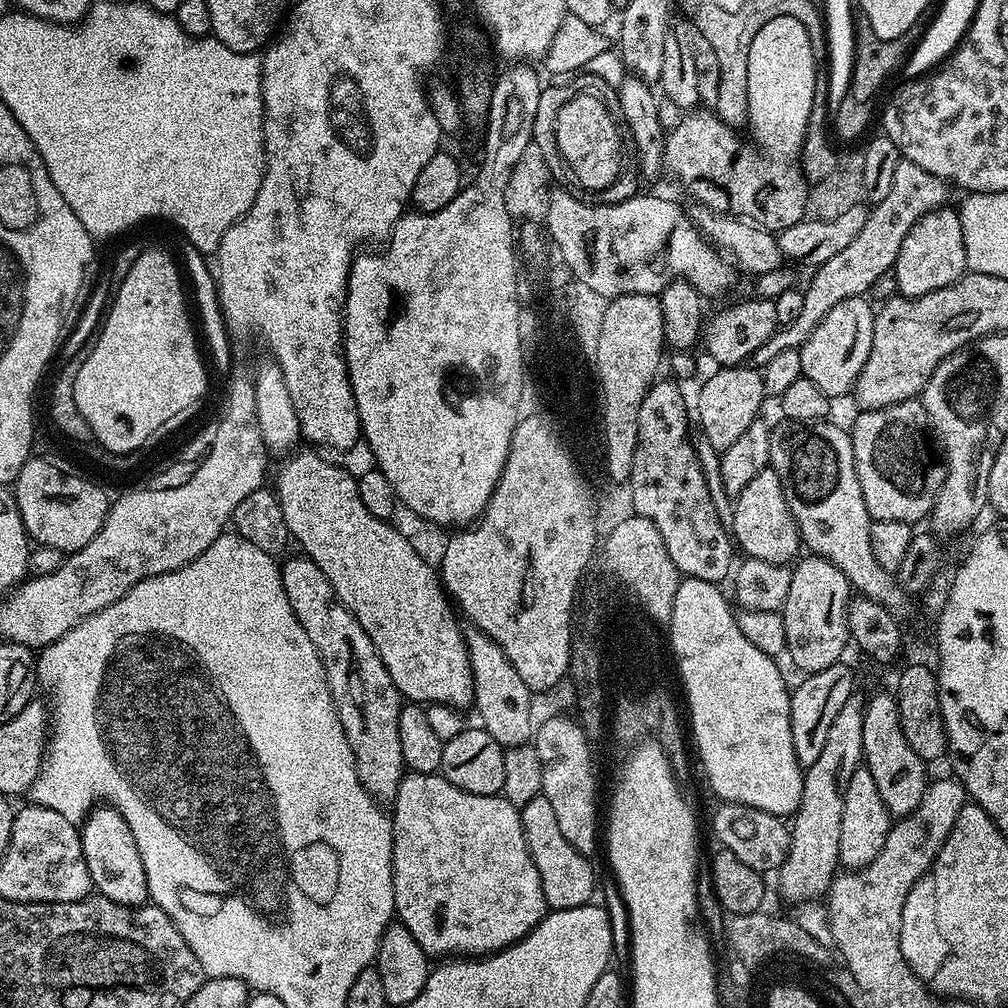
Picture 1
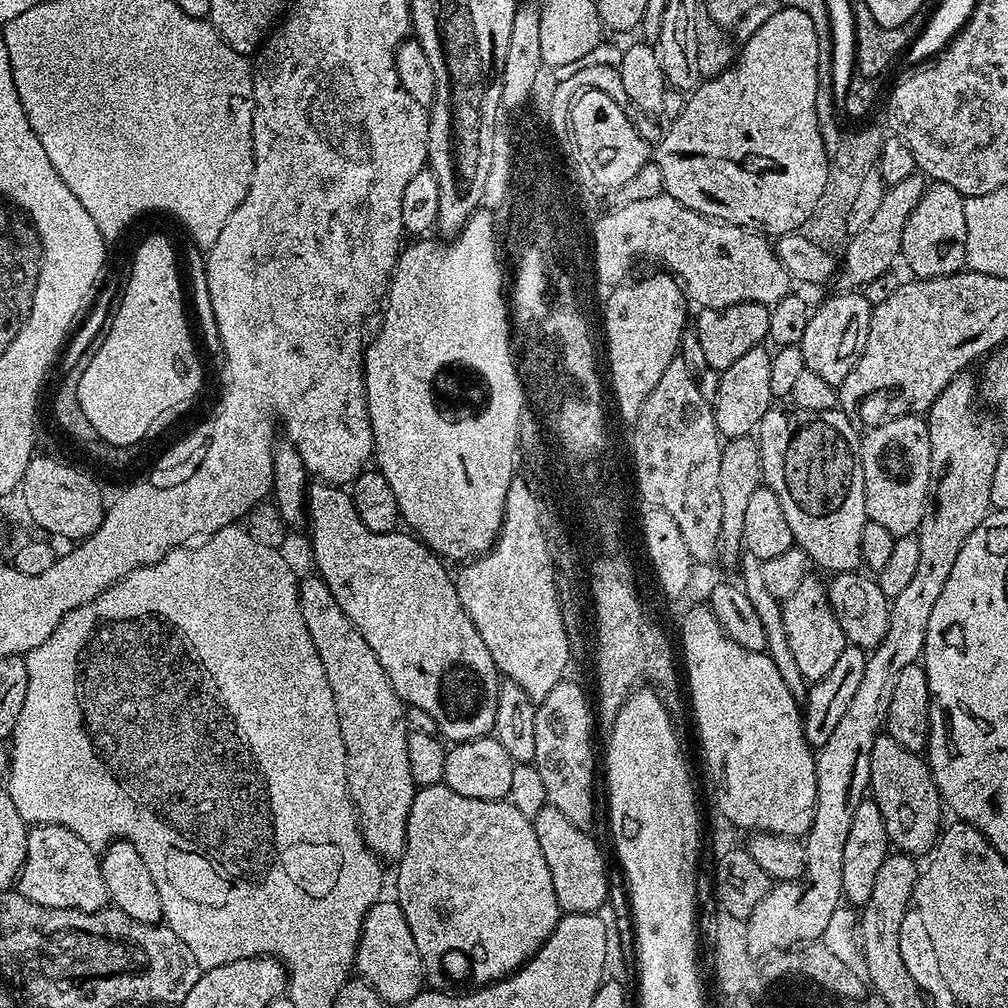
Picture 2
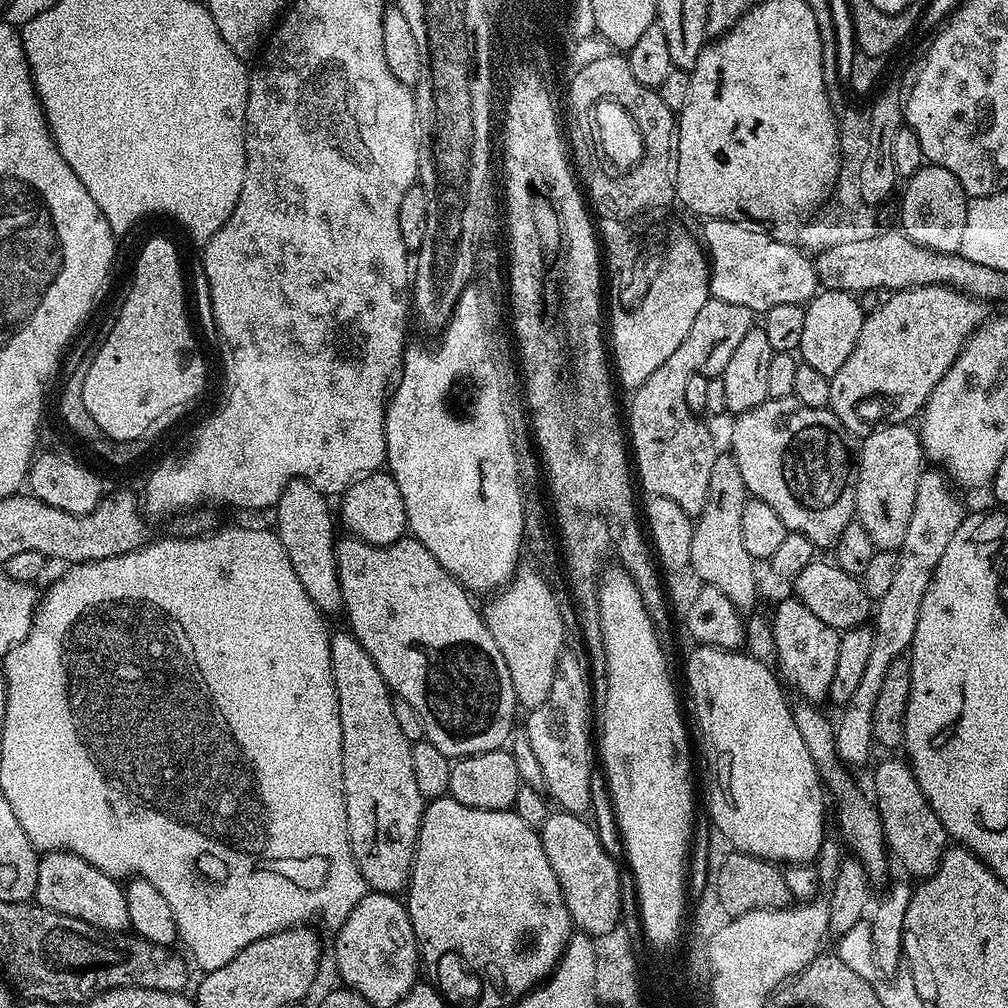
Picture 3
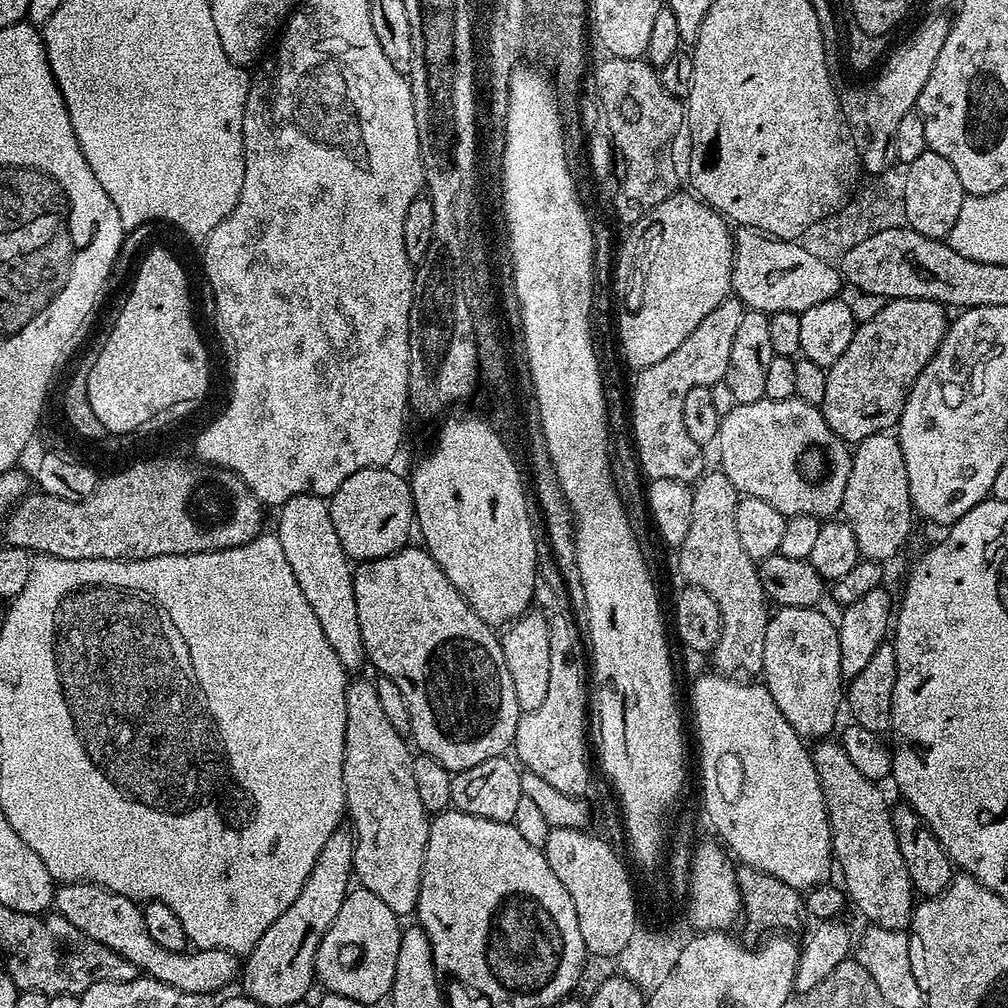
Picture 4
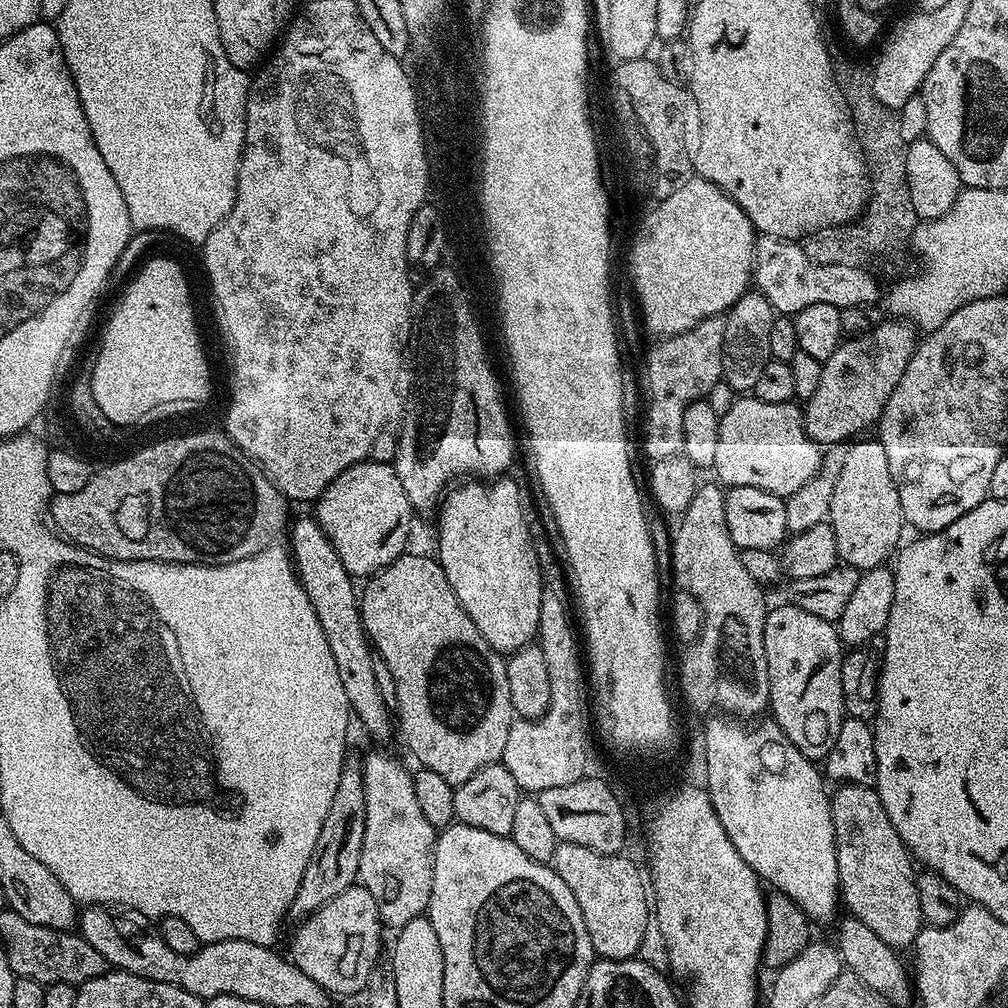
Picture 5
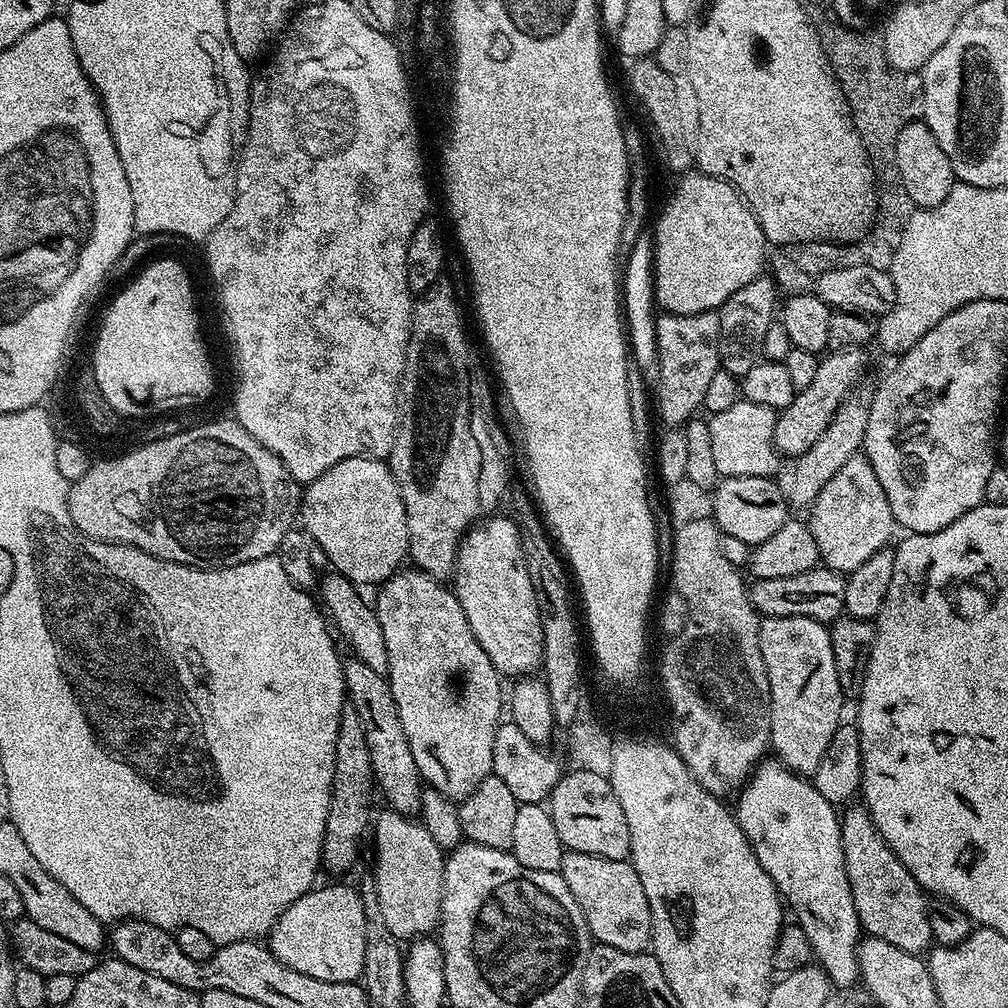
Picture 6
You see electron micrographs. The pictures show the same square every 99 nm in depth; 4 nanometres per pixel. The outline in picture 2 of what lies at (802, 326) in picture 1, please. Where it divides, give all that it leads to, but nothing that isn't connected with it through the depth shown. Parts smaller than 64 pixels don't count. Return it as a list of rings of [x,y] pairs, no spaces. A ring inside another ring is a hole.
[[[914,174],[910,178],[904,179],[903,182],[894,182],[885,187],[884,197],[882,203],[878,205],[878,211],[871,216],[870,222],[866,222],[866,226],[862,226],[862,230],[851,233],[852,241],[844,248],[844,260],[842,256],[842,263],[838,268],[838,281],[840,280],[841,289],[863,289],[864,285],[874,278],[878,278],[878,274],[889,271],[895,265],[892,263],[900,256],[902,230],[906,226],[914,206],[922,198],[925,187],[925,177],[920,174]]]

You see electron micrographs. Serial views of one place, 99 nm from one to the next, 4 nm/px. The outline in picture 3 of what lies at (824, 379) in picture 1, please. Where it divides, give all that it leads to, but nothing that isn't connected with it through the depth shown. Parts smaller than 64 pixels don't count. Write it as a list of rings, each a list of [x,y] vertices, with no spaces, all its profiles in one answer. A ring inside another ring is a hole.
[[[839,288],[817,291],[808,301],[804,313],[806,323],[798,349],[799,359],[831,378],[838,374],[842,362],[854,354],[854,345],[858,342],[858,334],[862,334],[862,322],[866,314],[853,293],[842,292]]]

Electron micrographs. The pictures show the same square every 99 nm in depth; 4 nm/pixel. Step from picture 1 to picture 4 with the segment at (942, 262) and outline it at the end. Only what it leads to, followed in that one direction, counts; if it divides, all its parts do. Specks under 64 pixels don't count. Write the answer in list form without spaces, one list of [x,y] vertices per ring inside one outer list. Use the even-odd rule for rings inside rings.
[[[929,150],[923,152],[918,158],[914,158],[914,162],[907,164],[903,171],[902,187],[907,227],[931,240],[944,240],[950,234],[950,230],[954,230],[958,210],[962,210],[962,202],[966,195],[962,182],[958,182],[958,170],[954,170],[954,166],[950,166],[950,162],[946,162],[946,158],[942,158],[942,154]]]

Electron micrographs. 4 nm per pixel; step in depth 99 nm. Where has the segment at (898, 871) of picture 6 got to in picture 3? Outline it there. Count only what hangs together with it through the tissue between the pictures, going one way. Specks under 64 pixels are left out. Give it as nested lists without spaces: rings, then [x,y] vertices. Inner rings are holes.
[[[795,697],[790,707],[794,724],[798,726],[798,732],[806,744],[810,758],[814,758],[821,781],[827,786],[831,797],[833,794],[838,802],[838,824],[847,844],[854,850],[853,855],[864,864],[869,879],[880,879],[886,872],[889,860],[881,818],[875,803],[860,792],[849,774],[851,771],[837,754],[835,725],[817,709],[819,707],[813,701]]]

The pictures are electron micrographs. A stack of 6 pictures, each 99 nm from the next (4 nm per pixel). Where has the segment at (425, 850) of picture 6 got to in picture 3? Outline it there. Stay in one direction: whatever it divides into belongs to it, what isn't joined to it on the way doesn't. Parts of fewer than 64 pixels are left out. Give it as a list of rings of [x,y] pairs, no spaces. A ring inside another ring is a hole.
[[[343,631],[331,633],[330,666],[334,674],[342,722],[342,782],[348,841],[365,885],[374,892],[400,894],[407,889],[408,880],[412,876],[412,859],[416,853],[416,839],[420,833],[426,803],[424,795],[418,790],[418,782],[414,782],[413,741],[408,740],[406,734],[402,734],[402,729],[398,727],[398,718],[394,718],[392,705],[393,693],[382,678],[382,674],[378,674],[374,658],[366,654],[366,650],[356,641],[351,631]]]

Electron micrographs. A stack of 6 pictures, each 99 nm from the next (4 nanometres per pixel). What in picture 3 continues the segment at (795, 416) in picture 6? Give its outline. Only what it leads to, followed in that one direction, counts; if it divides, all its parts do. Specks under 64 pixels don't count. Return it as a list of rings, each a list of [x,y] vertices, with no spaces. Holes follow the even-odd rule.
[[[931,284],[925,288],[903,288],[900,292],[893,292],[886,302],[882,302],[882,306],[878,306],[878,310],[867,313],[862,322],[862,334],[858,334],[858,342],[854,345],[854,354],[850,354],[850,358],[846,358],[846,362],[842,362],[838,374],[834,374],[830,378],[828,407],[839,418],[847,432],[851,432],[857,438],[863,438],[868,435],[870,430],[875,430],[889,422],[902,424],[911,421],[911,416],[913,418],[919,417],[924,403],[927,402],[934,390],[934,386],[938,386],[942,374],[946,374],[946,370],[950,370],[954,358],[958,358],[958,354],[964,349],[964,341],[984,323],[986,319],[984,308],[986,308],[985,301],[967,296],[966,293],[959,292],[957,288],[947,288],[945,284]]]

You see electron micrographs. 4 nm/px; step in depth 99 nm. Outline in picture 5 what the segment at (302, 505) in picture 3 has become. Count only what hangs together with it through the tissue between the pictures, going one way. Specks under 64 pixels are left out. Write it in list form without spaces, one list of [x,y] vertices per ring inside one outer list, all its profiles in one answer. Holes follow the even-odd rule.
[[[311,515],[304,516],[296,525],[293,523],[290,555],[300,585],[306,590],[306,598],[310,598],[310,606],[314,606],[314,614],[318,614],[318,626],[326,634],[326,642],[330,646],[330,654],[334,654],[334,666],[338,666],[338,678],[342,681],[342,690],[346,690],[348,706],[353,717],[360,719],[360,724],[376,740],[388,740],[394,736],[394,716],[390,705],[382,698],[382,690],[378,690],[378,678],[374,674],[374,662],[377,657],[368,636],[364,633],[364,623],[360,617],[360,601],[358,588],[355,588],[354,577],[342,566],[342,558],[338,558],[338,550],[326,538],[322,526]]]

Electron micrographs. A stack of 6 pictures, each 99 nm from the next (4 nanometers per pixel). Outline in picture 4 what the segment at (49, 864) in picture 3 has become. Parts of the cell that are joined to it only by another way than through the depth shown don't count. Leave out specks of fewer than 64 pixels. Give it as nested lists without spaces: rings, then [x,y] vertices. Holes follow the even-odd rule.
[[[64,882],[56,889],[54,908],[59,915],[70,922],[70,926],[78,926],[82,934],[94,938],[94,942],[102,942],[102,946],[110,946],[122,958],[135,966],[139,973],[151,976],[153,980],[166,986],[174,986],[190,994],[223,993],[232,979],[237,979],[242,964],[237,953],[228,952],[225,948],[202,948],[175,952],[158,946],[154,938],[146,931],[146,918],[143,907],[137,901],[111,892],[102,884],[85,884],[83,882]]]

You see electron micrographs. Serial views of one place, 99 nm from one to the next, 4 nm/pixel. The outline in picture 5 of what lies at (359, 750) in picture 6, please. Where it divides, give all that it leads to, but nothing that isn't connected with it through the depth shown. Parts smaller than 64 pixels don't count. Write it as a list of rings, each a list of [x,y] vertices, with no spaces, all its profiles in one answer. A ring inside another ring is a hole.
[[[349,755],[343,764],[342,775],[338,778],[337,789],[334,790],[333,801],[327,810],[326,822],[322,822],[322,834],[318,834],[318,842],[314,846],[314,854],[310,854],[310,862],[306,862],[306,874],[302,874],[302,882],[298,886],[298,894],[294,894],[294,902],[288,908],[288,916],[303,921],[320,909],[330,898],[338,898],[342,890],[353,887],[360,875],[360,859],[362,858],[362,838],[366,838],[366,796],[363,761],[357,756]]]

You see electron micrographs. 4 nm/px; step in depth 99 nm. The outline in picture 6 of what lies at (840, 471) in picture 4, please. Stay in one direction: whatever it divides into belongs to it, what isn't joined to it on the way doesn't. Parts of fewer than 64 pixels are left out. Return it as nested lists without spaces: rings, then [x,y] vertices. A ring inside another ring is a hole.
[[[739,399],[727,410],[713,412],[707,417],[710,430],[710,451],[714,454],[714,466],[721,477],[726,476],[767,476],[775,477],[782,463],[774,442],[774,426],[776,425],[777,409],[758,406],[746,399]]]

